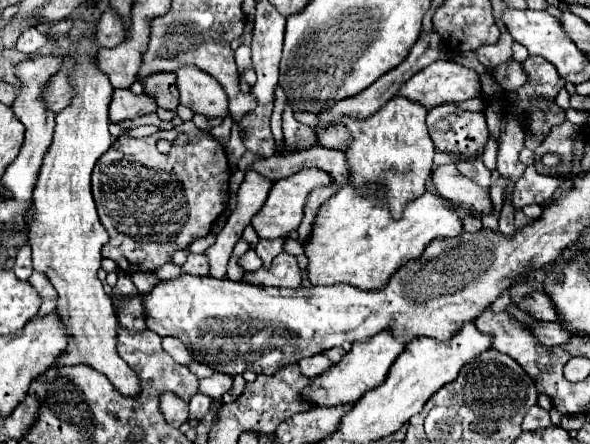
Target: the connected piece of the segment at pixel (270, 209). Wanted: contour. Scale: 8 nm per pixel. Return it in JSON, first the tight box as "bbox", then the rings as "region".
{"bbox":[252,168,332,238],"region":[[[308,168],[308,170],[298,170],[296,174],[288,176],[288,178],[282,178],[278,182],[274,182],[266,202],[264,202],[264,208],[258,210],[258,214],[254,216],[252,220],[252,226],[256,230],[256,234],[260,238],[284,238],[288,232],[296,230],[302,222],[302,210],[304,210],[304,202],[306,202],[306,196],[316,188],[316,186],[328,186],[332,184],[332,178],[318,170],[318,168]]]}

